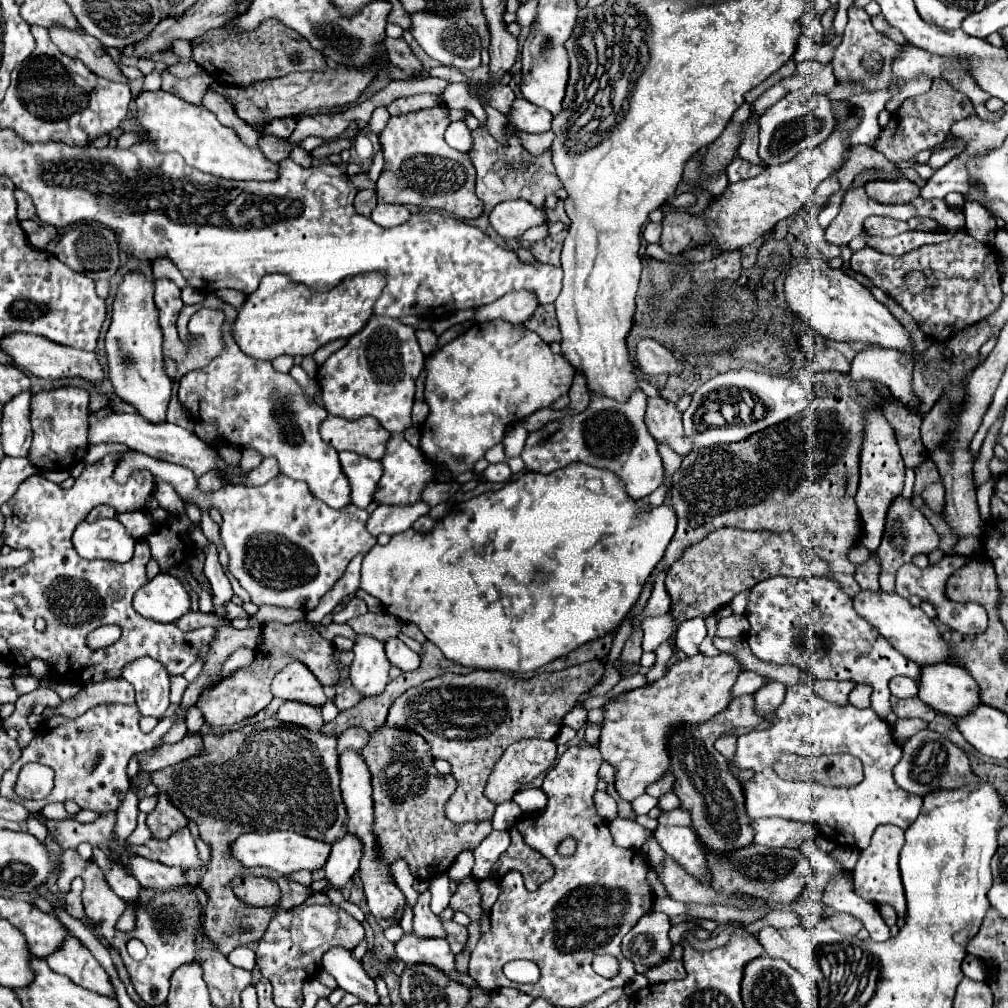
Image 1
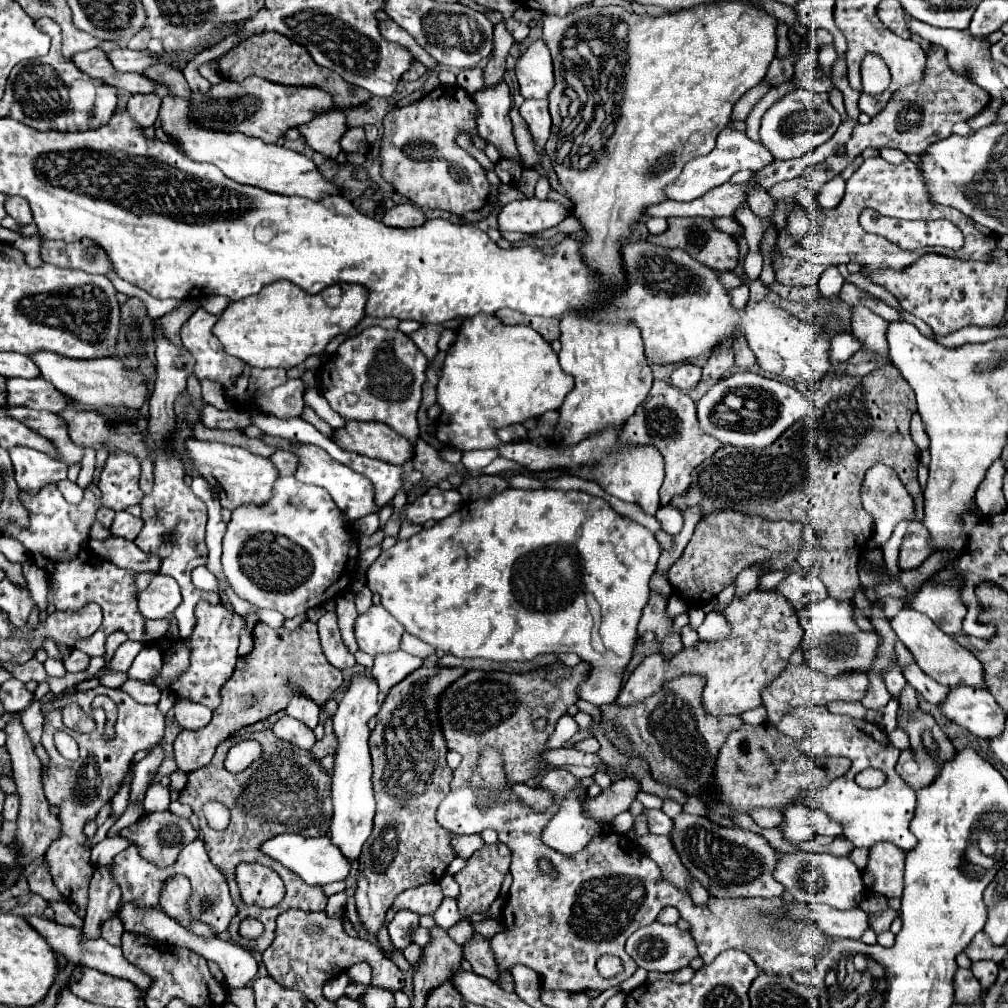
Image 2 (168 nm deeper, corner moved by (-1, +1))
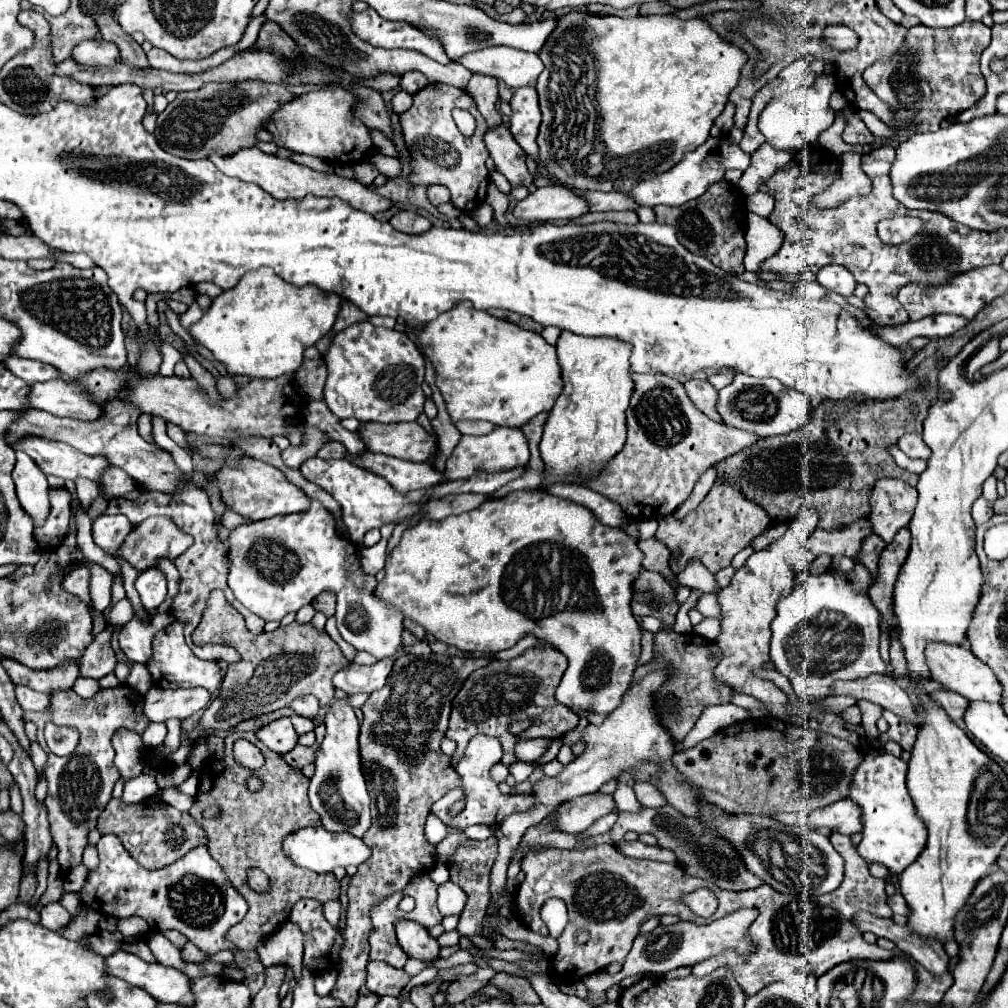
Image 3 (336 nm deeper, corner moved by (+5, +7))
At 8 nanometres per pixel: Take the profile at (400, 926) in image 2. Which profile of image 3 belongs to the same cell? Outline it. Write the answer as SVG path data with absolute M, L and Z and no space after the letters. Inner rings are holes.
M396 921L396 937L400 947L406 951L408 957L416 959L434 959L438 957L438 943L422 925L412 921Z

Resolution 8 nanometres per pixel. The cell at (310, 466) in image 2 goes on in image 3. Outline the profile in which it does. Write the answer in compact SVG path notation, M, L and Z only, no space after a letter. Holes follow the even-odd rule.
M310 457L304 461L304 467L300 467L302 475L320 485L324 491L328 491L342 507L342 521L348 527L348 533L352 537L352 543L362 545L362 537L368 529L382 527L384 523L398 523L398 519L404 517L414 517L418 513L418 503L408 501L404 495L396 493L384 477L366 471L362 467L352 465L346 459L320 459L320 457Z

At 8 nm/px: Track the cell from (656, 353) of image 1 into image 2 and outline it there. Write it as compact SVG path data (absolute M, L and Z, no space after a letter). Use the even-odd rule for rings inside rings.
M680 365L672 373L672 385L678 389L694 389L700 383L700 369L696 365Z

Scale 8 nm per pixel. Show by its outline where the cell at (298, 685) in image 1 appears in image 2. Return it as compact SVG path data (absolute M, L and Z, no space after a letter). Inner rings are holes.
M294 695L294 699L290 701L286 713L298 721L302 721L308 729L314 729L318 725L318 715L320 715L320 707L316 703L310 703L310 699L302 699L302 695Z

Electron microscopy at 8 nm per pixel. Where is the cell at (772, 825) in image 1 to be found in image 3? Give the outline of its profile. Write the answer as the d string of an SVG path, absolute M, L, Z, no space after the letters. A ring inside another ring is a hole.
M850 799L836 801L832 805L826 805L824 809L816 809L808 815L808 827L810 829L820 829L828 827L834 833L844 833L844 835L854 835L860 833L862 823L860 823L860 811Z

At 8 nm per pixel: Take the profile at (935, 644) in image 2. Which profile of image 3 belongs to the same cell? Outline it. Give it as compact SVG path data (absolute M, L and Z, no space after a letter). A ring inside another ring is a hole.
M932 643L926 649L926 661L928 661L928 669L934 681L938 681L940 685L944 685L950 691L960 693L962 697L966 697L968 701L994 701L1000 703L1000 695L1002 695L1002 687L996 679L996 675L992 673L992 669L982 663L978 657L974 657L974 653L962 645L944 645L944 643Z

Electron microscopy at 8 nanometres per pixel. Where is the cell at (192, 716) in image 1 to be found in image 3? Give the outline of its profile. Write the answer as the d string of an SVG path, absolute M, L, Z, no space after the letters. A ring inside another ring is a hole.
M152 687L146 695L144 713L150 717L150 721L168 721L168 719L186 719L194 715L196 711L204 709L210 701L210 693L200 687L192 689L160 689Z

